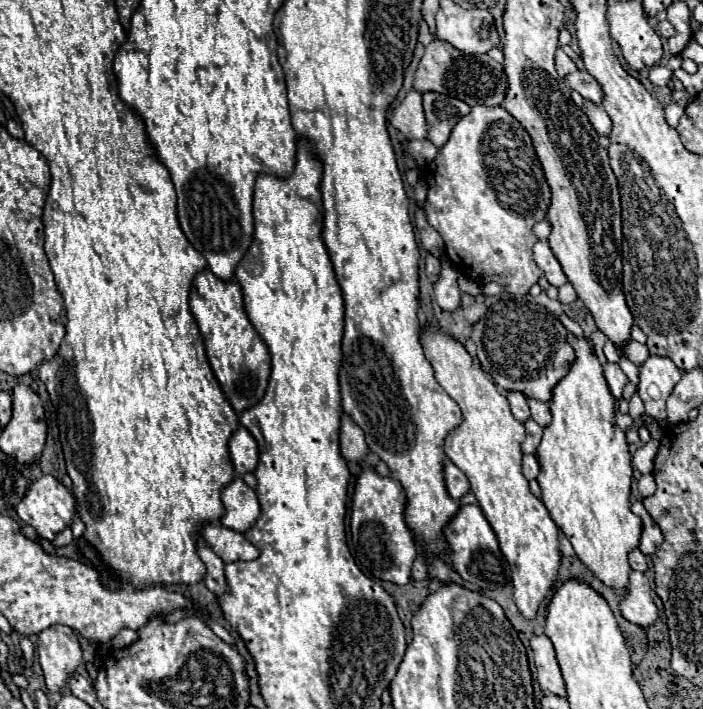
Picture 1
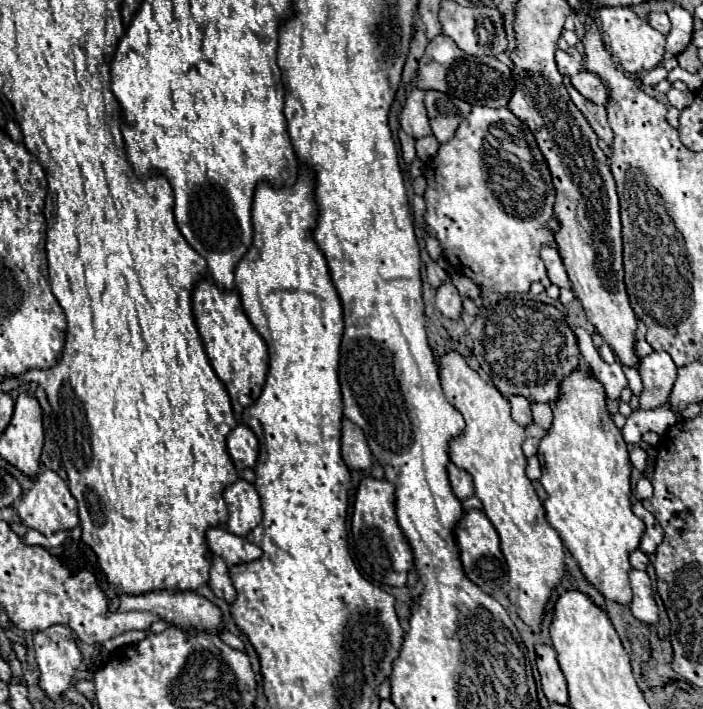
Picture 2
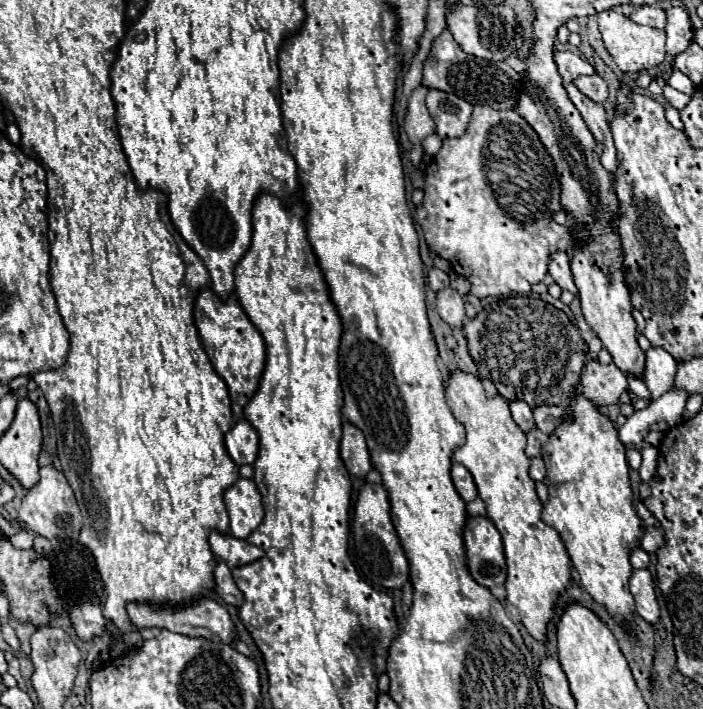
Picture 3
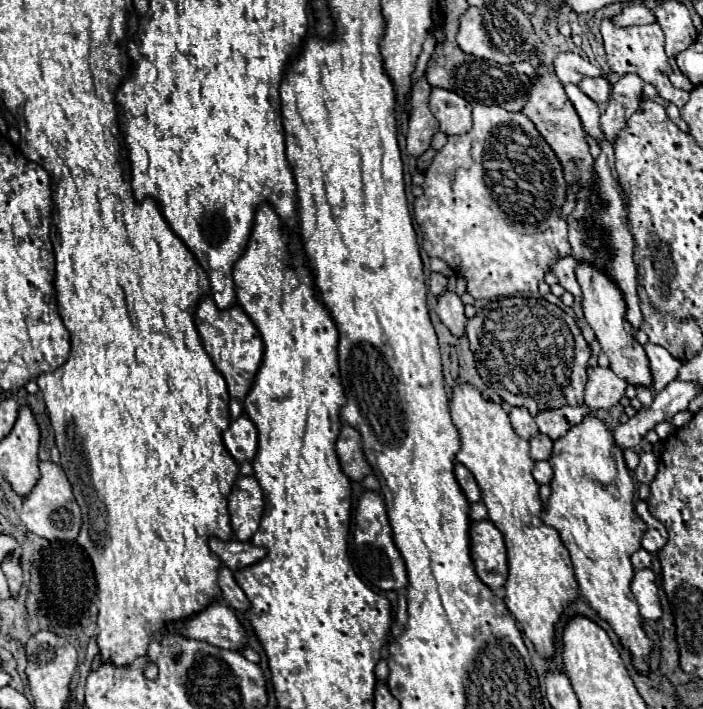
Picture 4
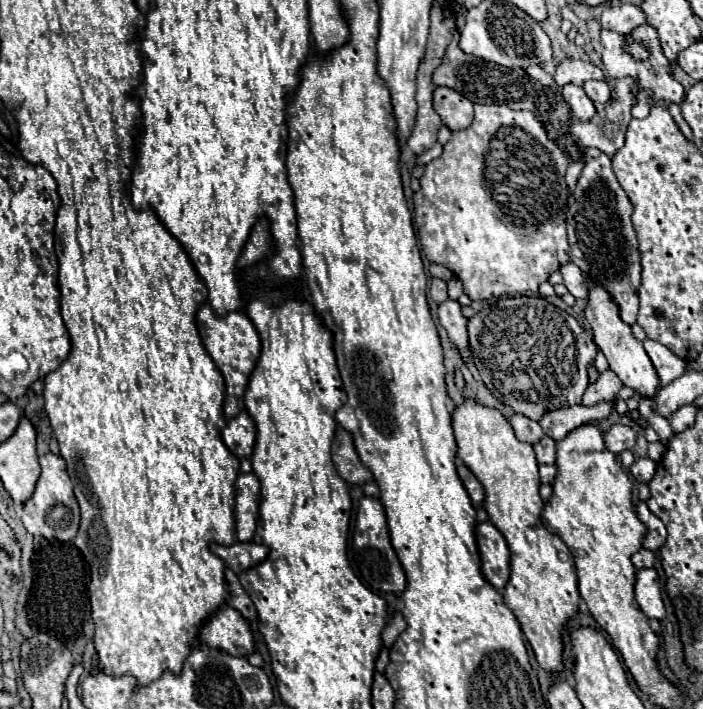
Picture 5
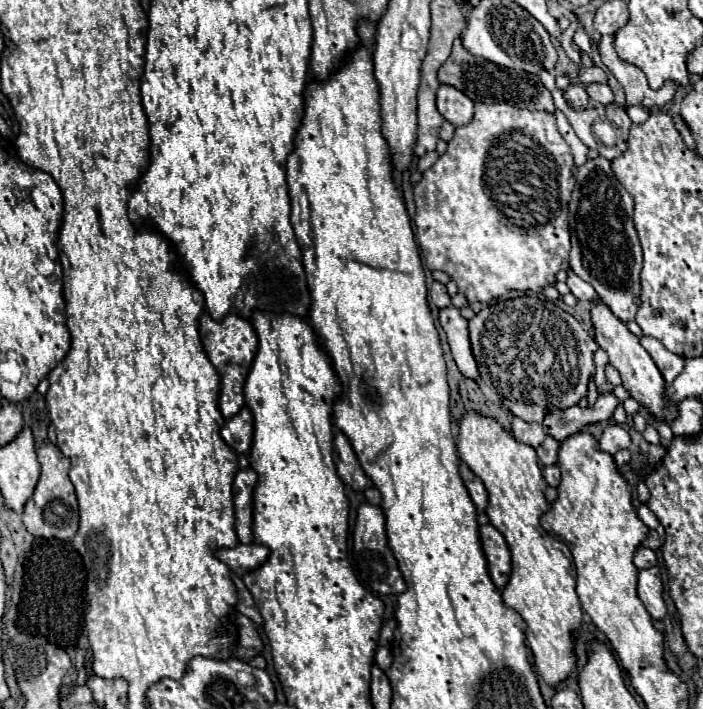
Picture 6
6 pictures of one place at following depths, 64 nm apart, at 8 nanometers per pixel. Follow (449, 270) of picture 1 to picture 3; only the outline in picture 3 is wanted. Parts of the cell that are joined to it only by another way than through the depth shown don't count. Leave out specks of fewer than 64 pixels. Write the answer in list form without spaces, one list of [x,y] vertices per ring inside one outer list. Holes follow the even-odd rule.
[[[448,286],[438,292],[436,308],[438,308],[438,314],[442,316],[442,320],[448,322],[450,326],[460,328],[464,324],[464,300],[454,288]]]

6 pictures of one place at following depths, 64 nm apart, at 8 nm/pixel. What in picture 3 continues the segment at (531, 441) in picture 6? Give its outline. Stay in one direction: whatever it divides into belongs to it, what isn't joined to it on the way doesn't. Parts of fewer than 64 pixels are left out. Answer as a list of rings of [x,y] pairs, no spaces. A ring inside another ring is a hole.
[[[514,400],[510,402],[510,412],[512,412],[512,418],[514,422],[524,430],[532,430],[536,424],[534,424],[534,418],[532,418],[532,410],[528,404],[524,404],[524,400]]]

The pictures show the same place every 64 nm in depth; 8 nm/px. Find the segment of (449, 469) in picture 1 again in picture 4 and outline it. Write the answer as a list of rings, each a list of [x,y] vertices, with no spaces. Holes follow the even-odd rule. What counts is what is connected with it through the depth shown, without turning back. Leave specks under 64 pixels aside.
[[[460,462],[454,464],[454,474],[456,474],[456,480],[464,492],[464,496],[470,500],[470,502],[478,502],[480,500],[480,488],[474,480],[474,476],[466,470],[466,466],[462,466]]]

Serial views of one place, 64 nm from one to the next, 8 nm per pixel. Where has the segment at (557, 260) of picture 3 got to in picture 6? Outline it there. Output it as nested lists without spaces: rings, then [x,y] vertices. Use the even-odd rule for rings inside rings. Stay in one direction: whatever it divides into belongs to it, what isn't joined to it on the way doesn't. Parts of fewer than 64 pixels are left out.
[[[568,268],[566,284],[568,284],[570,292],[572,292],[578,300],[590,300],[590,302],[594,302],[594,300],[598,298],[596,290],[594,290],[588,282],[584,282],[580,276],[576,276],[576,272],[572,272],[572,268]]]

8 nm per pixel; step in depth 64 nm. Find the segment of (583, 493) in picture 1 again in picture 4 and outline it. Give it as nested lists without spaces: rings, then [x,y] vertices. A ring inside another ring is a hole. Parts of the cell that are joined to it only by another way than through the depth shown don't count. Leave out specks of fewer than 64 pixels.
[[[588,414],[580,424],[572,426],[562,438],[554,440],[550,466],[554,478],[548,506],[542,510],[542,522],[556,528],[568,548],[580,586],[580,594],[590,606],[614,628],[624,648],[630,650],[636,670],[646,672],[646,658],[652,640],[642,630],[642,616],[630,592],[634,568],[630,556],[640,548],[646,524],[634,510],[634,484],[614,436],[606,422]]]

